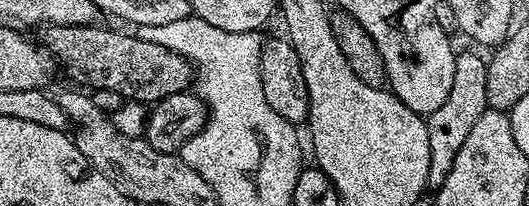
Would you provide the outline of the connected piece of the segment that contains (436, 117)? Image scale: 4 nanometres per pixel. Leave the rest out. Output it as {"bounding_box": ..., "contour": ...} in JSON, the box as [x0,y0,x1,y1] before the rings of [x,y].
{"bounding_box":[425,51,488,190],"contour":[[[459,51],[454,57],[456,70],[452,73],[452,90],[448,90],[448,98],[444,98],[444,106],[425,117],[428,126],[428,182],[427,189],[437,190],[444,186],[444,178],[448,178],[452,166],[456,163],[456,154],[460,154],[460,146],[464,146],[468,134],[472,134],[472,126],[476,126],[476,118],[488,110],[488,70],[487,61],[481,60],[474,52]]]}

